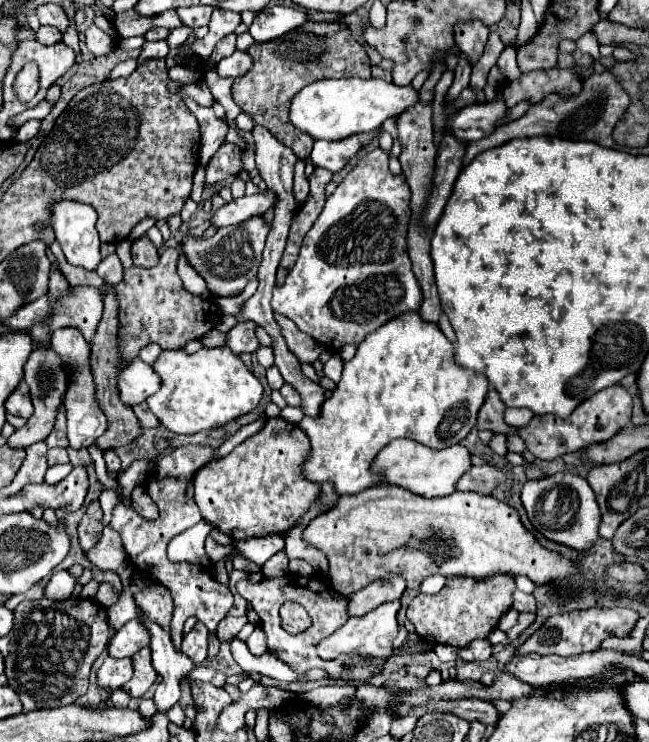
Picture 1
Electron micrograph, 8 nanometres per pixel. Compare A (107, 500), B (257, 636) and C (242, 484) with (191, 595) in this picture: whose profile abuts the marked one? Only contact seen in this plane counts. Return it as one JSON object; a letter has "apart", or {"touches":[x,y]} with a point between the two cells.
{"A":{"touches":[111,512]},"B":"apart","C":{"touches":[193,488]}}

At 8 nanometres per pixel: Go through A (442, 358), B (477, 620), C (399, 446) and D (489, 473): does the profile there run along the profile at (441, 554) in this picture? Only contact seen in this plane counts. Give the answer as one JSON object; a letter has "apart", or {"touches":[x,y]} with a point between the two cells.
{"A":{"touches":[361,490]},"B":{"touches":[482,579]},"C":{"touches":[416,493]},"D":{"touches":[475,491]}}

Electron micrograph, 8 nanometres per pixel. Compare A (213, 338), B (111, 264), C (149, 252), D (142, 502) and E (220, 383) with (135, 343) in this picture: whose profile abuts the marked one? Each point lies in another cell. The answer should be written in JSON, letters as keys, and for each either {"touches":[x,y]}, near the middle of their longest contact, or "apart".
{"A":{"touches":[206,333]},"B":{"touches":[121,278]},"C":{"touches":[150,267]},"D":"apart","E":{"touches":[172,348]}}

